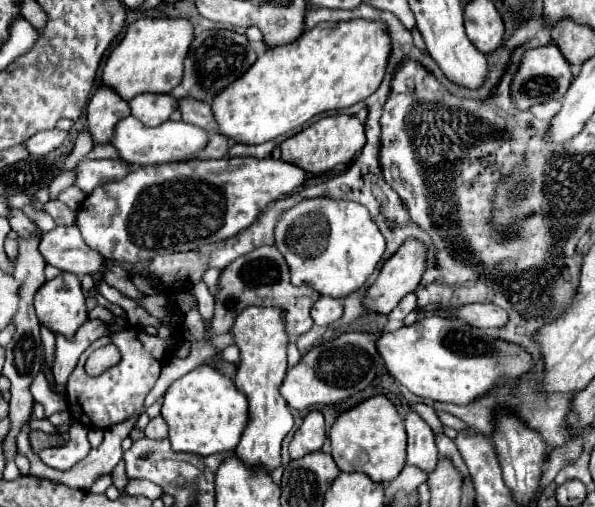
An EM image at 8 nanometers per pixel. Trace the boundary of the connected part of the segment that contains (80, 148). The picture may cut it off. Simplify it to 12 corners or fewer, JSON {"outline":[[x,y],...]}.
{"outline":[[83,129],[61,171],[71,171],[93,149],[93,137]]}

